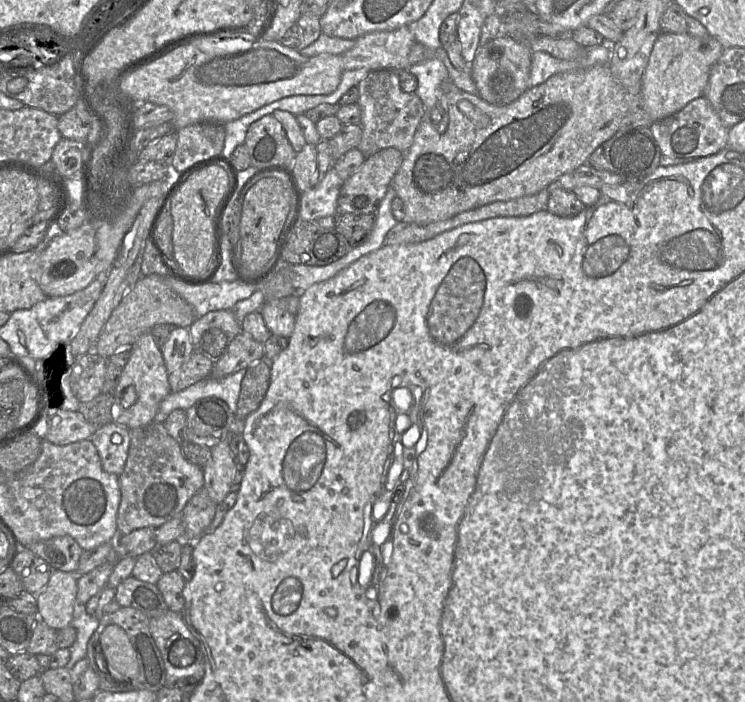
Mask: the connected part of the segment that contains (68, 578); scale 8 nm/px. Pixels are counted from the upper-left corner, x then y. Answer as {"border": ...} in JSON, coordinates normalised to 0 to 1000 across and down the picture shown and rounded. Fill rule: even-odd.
{"border":[[[71,812],[60,838],[48,848],[50,879],[74,897],[94,890],[102,877],[105,821],[99,815]]]}

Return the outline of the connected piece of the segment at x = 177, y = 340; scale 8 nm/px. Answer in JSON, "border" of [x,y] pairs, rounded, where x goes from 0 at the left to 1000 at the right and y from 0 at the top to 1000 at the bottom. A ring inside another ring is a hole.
{"border":[[[231,466],[224,486],[216,496],[226,534],[240,526],[262,499],[252,467]]]}

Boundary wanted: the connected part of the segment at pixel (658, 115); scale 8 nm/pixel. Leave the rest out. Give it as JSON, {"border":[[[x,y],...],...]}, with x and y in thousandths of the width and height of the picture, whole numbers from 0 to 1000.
{"border":[[[887,46],[877,64],[870,93],[862,108],[860,154],[864,154],[877,174],[881,174],[906,162],[926,144],[944,137],[952,115],[953,100],[972,70],[970,64],[954,51],[936,54],[922,46],[914,48]]]}

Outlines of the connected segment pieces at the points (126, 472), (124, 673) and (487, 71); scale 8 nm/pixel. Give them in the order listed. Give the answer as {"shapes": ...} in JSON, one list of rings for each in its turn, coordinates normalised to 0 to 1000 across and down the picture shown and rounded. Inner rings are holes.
{"shapes":[[[[205,600],[192,608],[173,611],[173,618],[172,651],[160,678],[158,762],[195,751],[212,752],[243,735],[255,709],[274,694],[272,668],[247,651],[243,634],[227,620],[219,603]]],[[[148,889],[134,905],[134,917],[146,953],[158,970],[179,967],[185,960],[185,937],[170,902],[161,892]]],[[[667,53],[650,66],[643,66],[632,93],[632,108],[642,137],[664,151],[678,151],[695,141],[710,127],[713,81],[714,73],[706,61],[685,53]]]]}

